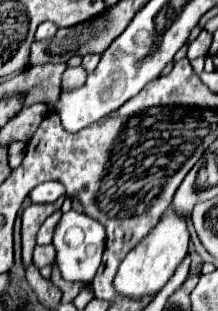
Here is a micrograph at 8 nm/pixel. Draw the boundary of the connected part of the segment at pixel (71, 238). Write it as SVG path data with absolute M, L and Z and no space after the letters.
M71 209L69 213L63 213L63 217L55 229L53 245L57 249L57 265L61 269L63 279L89 285L101 265L101 255L105 249L105 229L101 227L101 223L97 223L89 215Z

